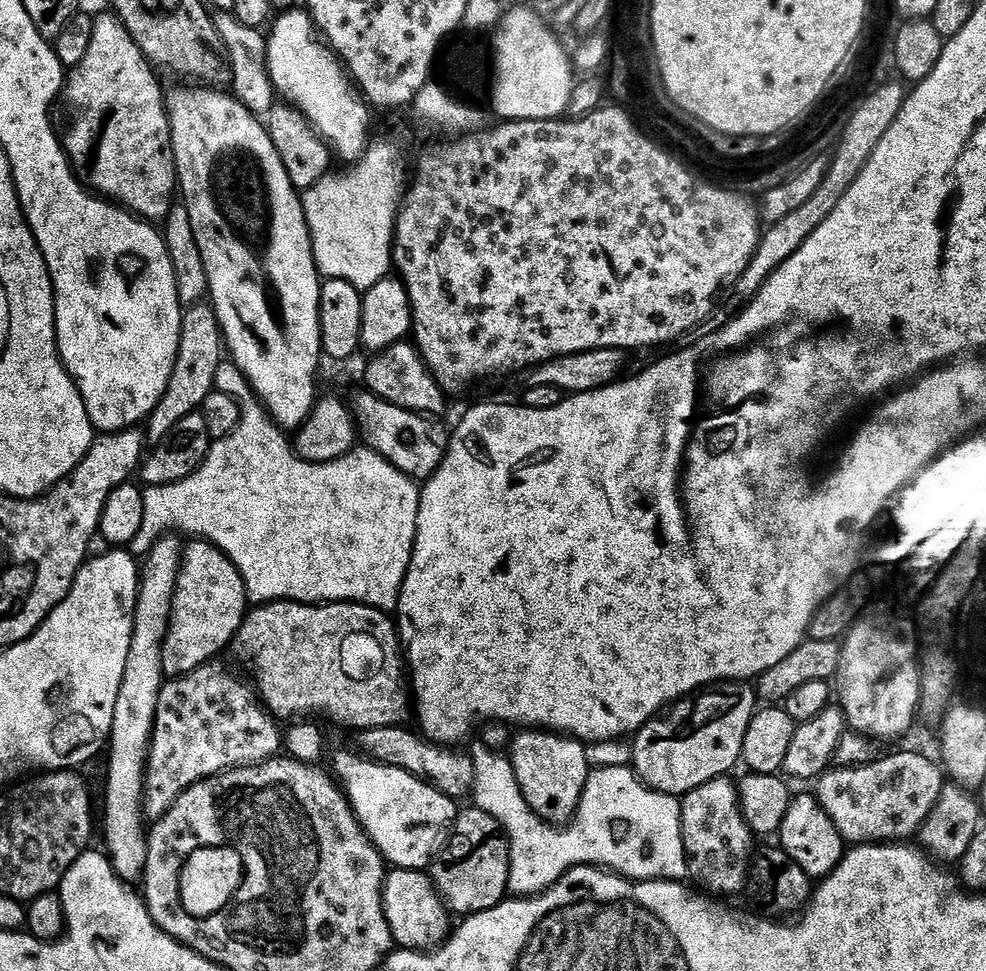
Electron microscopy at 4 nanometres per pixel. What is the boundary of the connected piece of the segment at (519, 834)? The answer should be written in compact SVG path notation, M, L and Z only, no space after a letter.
M484 744L474 745L470 755L474 766L471 799L476 799L475 807L486 810L508 835L508 891L513 897L538 896L577 866L599 866L633 882L680 882L688 876L688 855L684 853L680 829L680 800L655 792L631 767L600 766L589 771L575 816L567 827L557 830L541 820L526 802L507 755L499 756Z

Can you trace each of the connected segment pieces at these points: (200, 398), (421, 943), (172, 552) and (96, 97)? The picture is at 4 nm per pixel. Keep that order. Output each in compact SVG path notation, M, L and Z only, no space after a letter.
M201 302L185 307L183 313L178 354L174 370L170 374L170 382L166 386L166 394L162 394L158 406L148 415L146 421L146 436L152 442L166 438L166 434L170 434L170 430L174 430L174 426L178 426L182 418L186 418L186 414L201 411L206 398L216 387L214 374L218 374L222 359L222 333L216 312L211 303Z
M393 867L384 877L384 913L393 941L404 950L432 950L450 935L450 909L427 871Z
M176 534L165 535L157 540L156 545L143 561L140 586L136 594L136 610L132 617L130 654L126 654L126 670L122 674L118 702L114 705L112 734L106 748L106 757L108 756L108 785L104 788L104 840L108 843L106 855L112 861L112 868L116 871L117 876L125 882L139 881L143 877L148 857L148 838L144 814L146 769L148 767L148 750L152 746L152 727L156 721L156 711L158 710L158 694L166 679L162 647L164 635L168 632L169 618L172 616L172 598L176 592L177 578L180 576L182 543L180 544L179 539L181 540L181 537Z
M115 14L107 15L97 15L93 19L94 34L90 38L90 50L86 50L86 58L82 58L82 62L67 73L64 87L60 90L58 109L60 120L64 123L62 152L80 183L93 193L149 222L160 222L173 208L172 195L178 192L166 92L160 89L160 80L155 76L157 73L153 65L145 58L124 23Z

